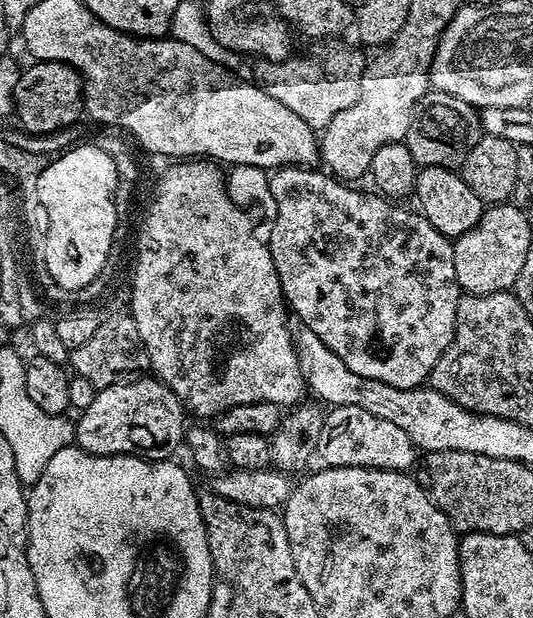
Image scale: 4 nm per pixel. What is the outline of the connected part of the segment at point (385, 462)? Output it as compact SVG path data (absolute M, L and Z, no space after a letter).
M335 406L326 413L323 432L319 432L317 454L329 468L356 468L359 470L412 471L413 461L419 455L419 447L403 432L403 428L374 416L363 408Z

